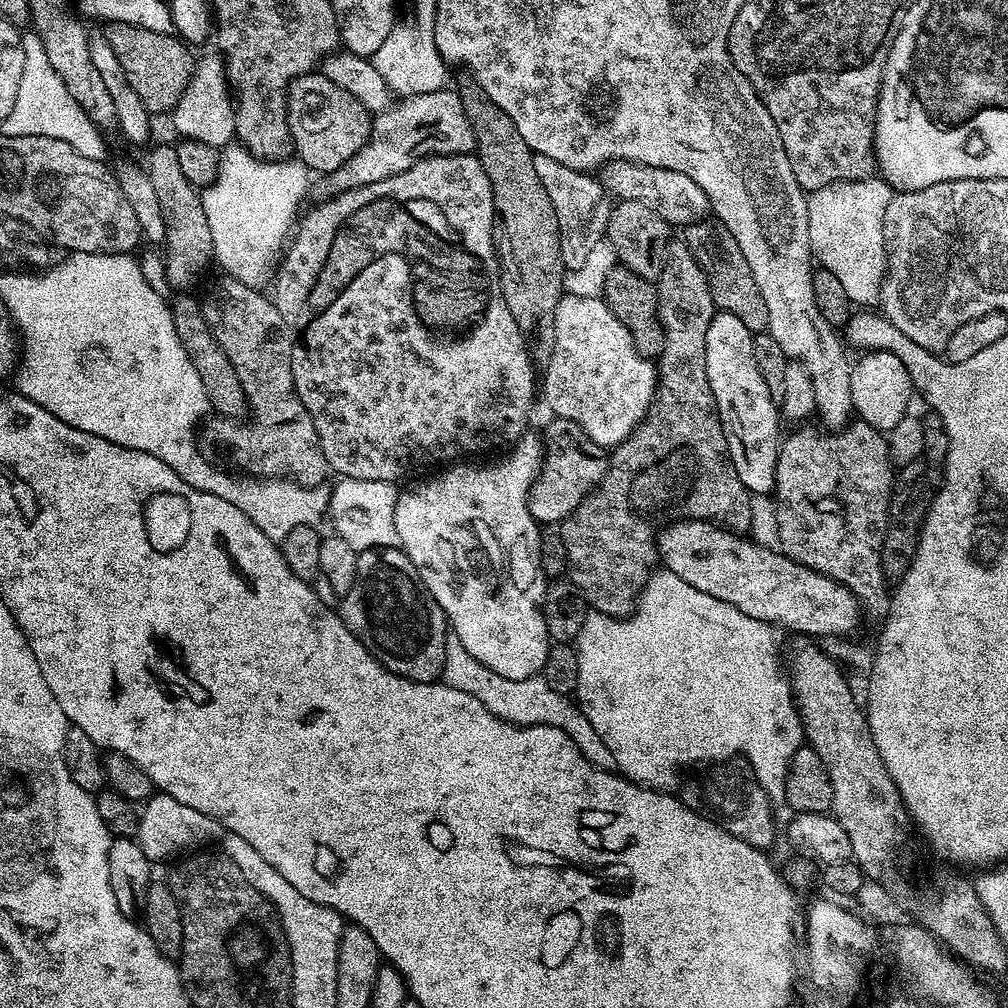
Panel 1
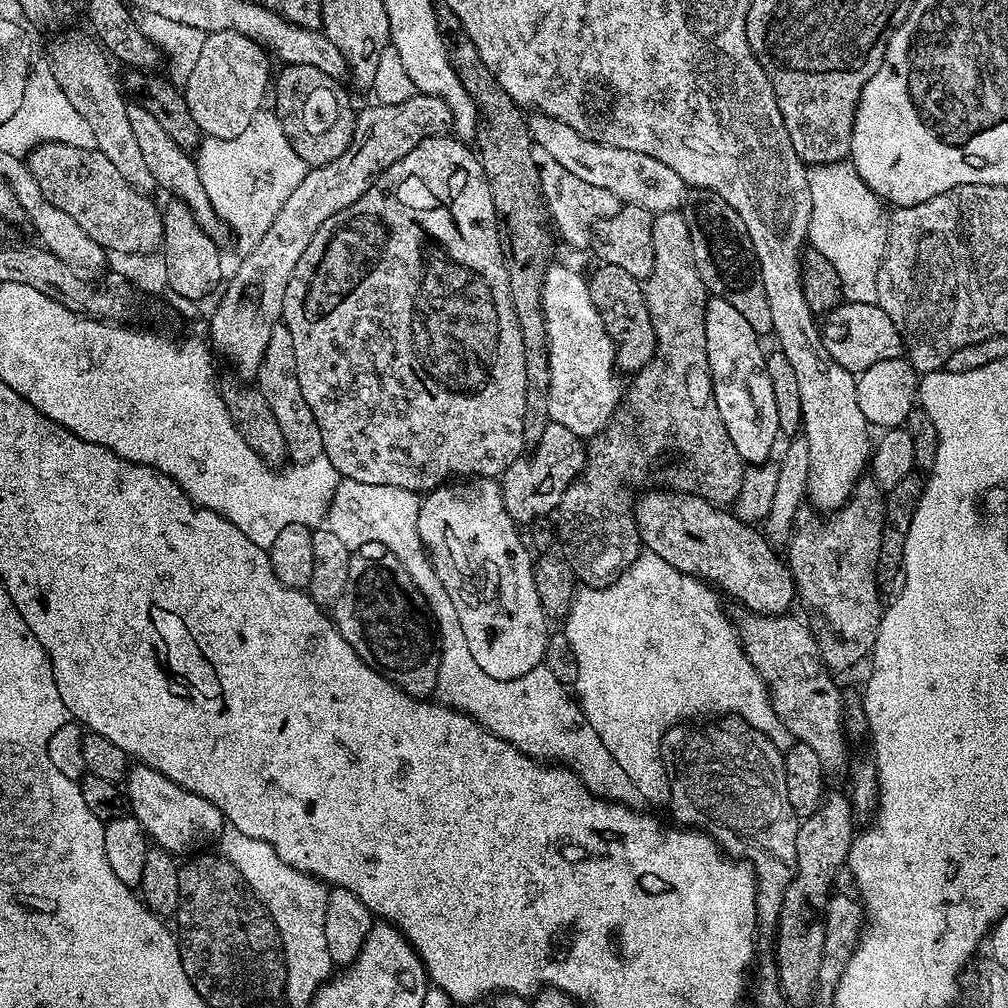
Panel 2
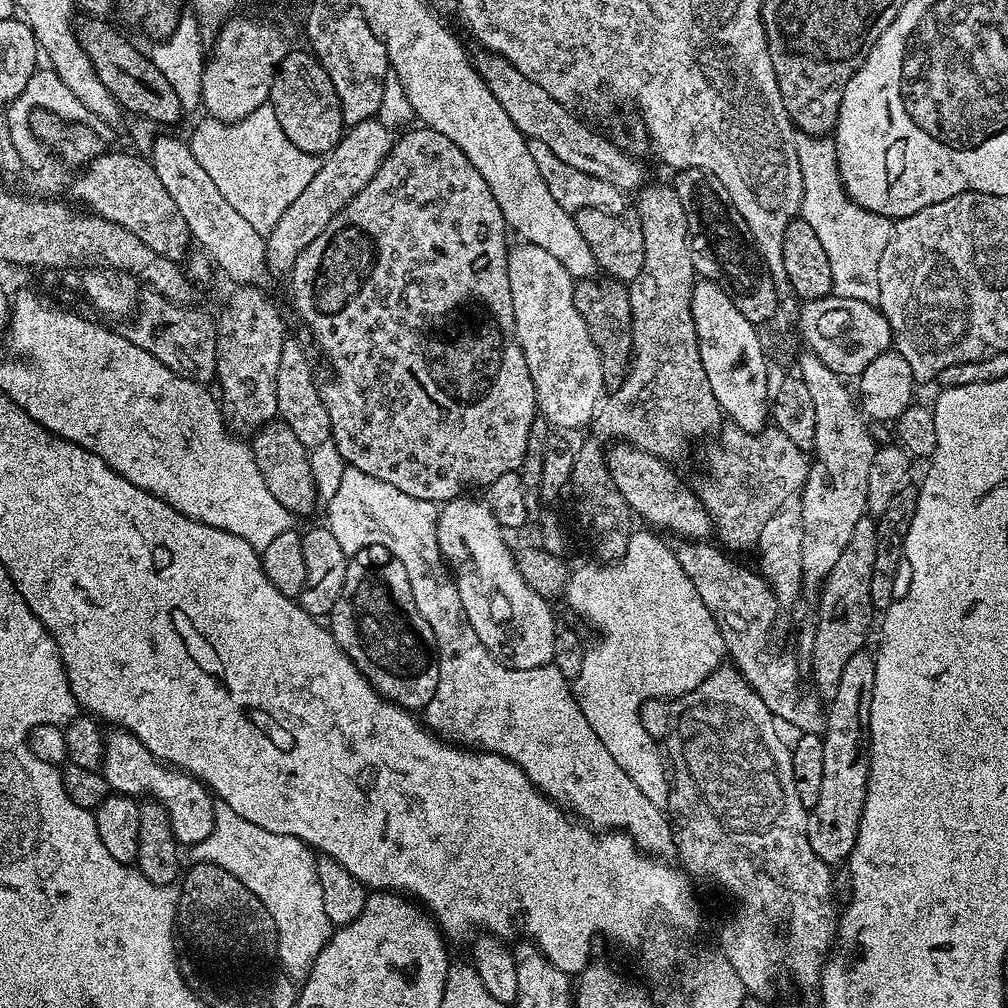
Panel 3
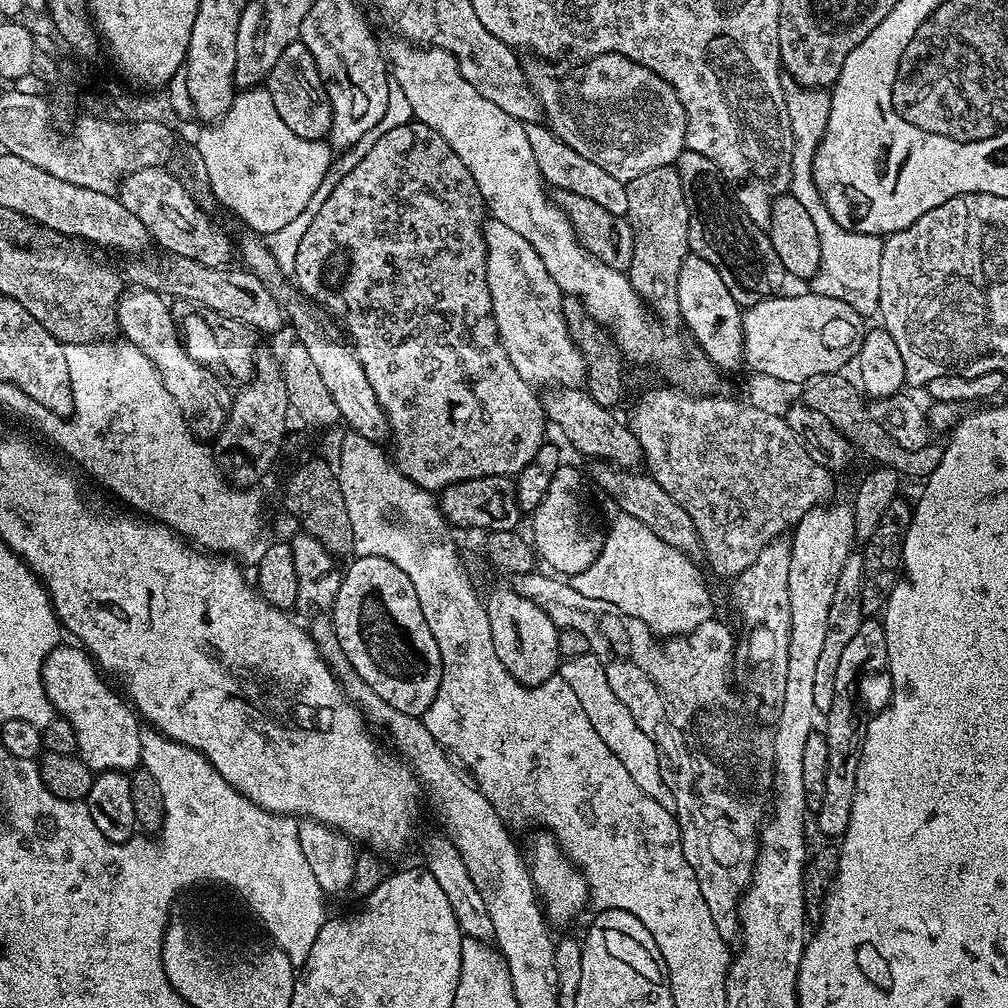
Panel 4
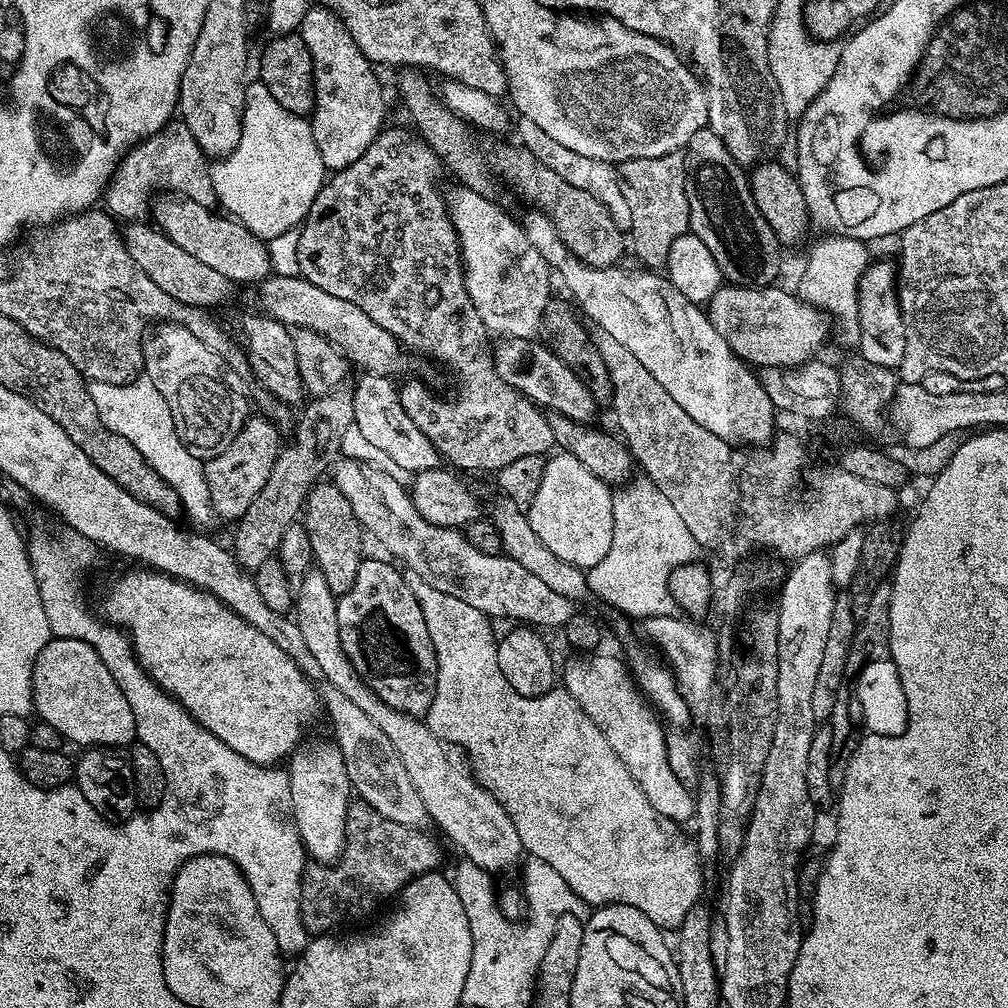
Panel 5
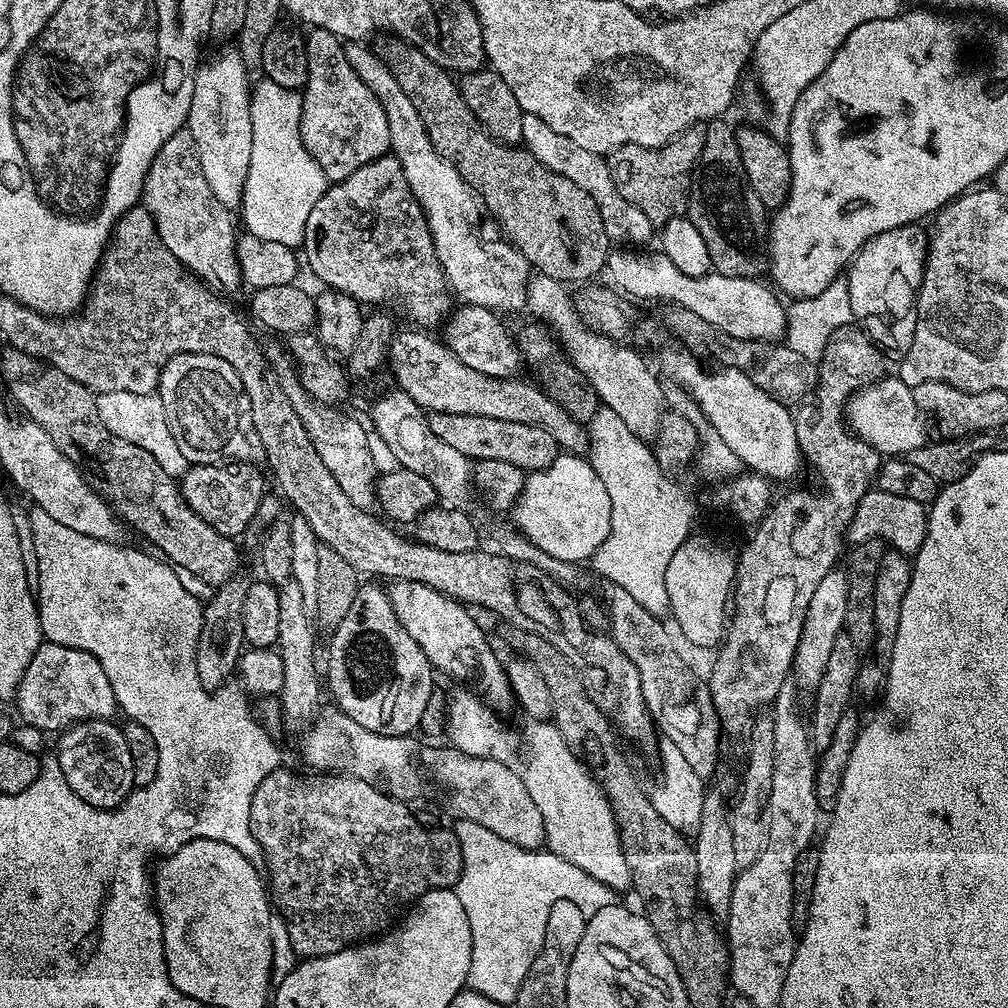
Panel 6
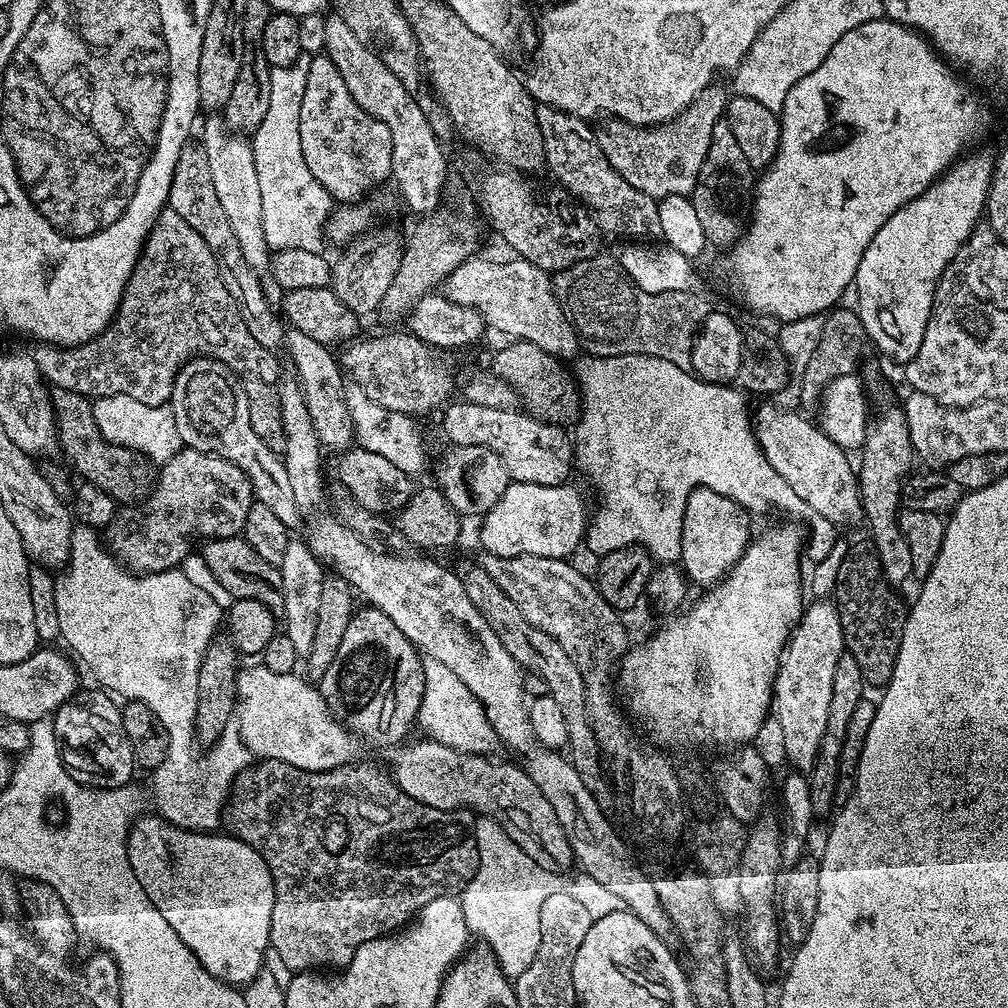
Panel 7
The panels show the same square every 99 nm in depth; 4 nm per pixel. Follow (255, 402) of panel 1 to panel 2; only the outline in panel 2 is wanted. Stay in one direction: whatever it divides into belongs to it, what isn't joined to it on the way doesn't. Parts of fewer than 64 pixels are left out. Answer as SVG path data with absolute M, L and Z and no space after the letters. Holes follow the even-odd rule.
M283 322L274 326L270 334L270 346L260 364L260 370L254 377L259 391L274 412L282 436L288 447L287 455L295 463L310 462L324 455L322 446L322 430L318 430L318 422L314 422L314 414L310 406L306 406L306 398L302 398L302 386L298 384L298 362L294 358L294 338L290 338L290 330Z

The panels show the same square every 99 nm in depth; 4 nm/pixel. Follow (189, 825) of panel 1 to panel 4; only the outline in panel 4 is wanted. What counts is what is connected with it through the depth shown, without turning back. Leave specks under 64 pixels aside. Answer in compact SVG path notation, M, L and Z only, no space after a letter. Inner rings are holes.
M72 642L61 643L42 666L42 682L59 719L74 726L76 755L94 774L131 773L141 767L144 747L140 737L141 721L131 703L115 687L107 684L95 660Z

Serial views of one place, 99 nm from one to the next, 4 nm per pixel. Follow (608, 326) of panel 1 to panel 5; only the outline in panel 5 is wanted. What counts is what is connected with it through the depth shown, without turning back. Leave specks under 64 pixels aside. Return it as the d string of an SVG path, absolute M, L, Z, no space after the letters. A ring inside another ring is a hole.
M456 186L446 196L448 217L460 243L466 290L470 294L470 302L474 302L474 310L478 310L493 337L531 341L535 337L533 335L540 332L550 299L550 269L542 254L530 246L523 223L486 197L484 192L463 186Z

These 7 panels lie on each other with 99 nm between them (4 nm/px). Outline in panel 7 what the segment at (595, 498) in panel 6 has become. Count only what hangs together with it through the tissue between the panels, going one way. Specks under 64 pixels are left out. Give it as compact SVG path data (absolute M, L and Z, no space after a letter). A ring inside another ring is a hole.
M513 481L509 483L506 491L503 492L502 498L495 503L494 507L486 512L481 519L482 526L480 528L480 542L484 549L482 549L487 555L496 557L516 557L516 556L540 556L540 557L558 557L565 559L571 557L571 553L577 548L578 544L583 543L587 533L587 521L588 521L588 509L586 510L586 504L583 496L569 483L556 484L552 486L538 486L536 483L518 483Z

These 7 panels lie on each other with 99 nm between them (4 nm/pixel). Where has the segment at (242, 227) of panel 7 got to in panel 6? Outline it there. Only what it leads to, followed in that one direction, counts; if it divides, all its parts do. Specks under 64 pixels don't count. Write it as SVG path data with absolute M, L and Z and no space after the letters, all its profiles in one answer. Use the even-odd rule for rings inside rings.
M235 47L218 53L213 60L207 60L196 69L194 98L190 98L190 114L186 126L198 148L198 157L203 173L206 174L207 184L214 190L218 201L231 210L236 210L240 208L240 200L244 197L246 174L250 166L250 72L244 67Z

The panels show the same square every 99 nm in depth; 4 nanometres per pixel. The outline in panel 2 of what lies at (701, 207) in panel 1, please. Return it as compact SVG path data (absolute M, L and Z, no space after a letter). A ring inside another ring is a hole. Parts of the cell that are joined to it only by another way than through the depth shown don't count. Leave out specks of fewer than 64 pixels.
M532 114L527 117L527 121L528 133L532 135L535 147L546 150L546 154L550 154L550 158L554 158L554 162L566 166L566 170L570 170L570 174L575 174L577 178L582 178L594 186L602 186L602 190L610 190L610 194L614 194L614 198L618 198L621 205L637 204L642 206L642 210L659 214L675 212L685 203L686 185L684 180L678 178L678 174L674 174L674 170L670 170L670 166L658 162L658 158L650 158L650 154L638 154L638 150L622 150L618 146L606 146L602 142L587 140L582 138L582 134L578 134L572 126L566 126L566 122L558 122L549 116Z

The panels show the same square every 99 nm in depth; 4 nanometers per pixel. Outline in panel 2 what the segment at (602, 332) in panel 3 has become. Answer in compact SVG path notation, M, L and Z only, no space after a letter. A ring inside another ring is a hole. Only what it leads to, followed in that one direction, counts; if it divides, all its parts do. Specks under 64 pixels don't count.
M597 263L595 267L592 276L587 277L590 302L594 302L594 310L598 310L606 334L610 334L616 345L617 369L627 374L641 372L656 353L654 322L650 322L650 310L646 310L643 283L619 266Z

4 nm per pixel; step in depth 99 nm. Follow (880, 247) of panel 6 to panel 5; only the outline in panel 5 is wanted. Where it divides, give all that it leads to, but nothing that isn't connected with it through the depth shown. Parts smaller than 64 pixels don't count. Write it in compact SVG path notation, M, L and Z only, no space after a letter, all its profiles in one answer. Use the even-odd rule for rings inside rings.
M880 260L869 263L860 279L858 290L858 314L860 315L860 342L863 363L878 368L899 369L906 354L906 328L900 313L898 268L895 263Z

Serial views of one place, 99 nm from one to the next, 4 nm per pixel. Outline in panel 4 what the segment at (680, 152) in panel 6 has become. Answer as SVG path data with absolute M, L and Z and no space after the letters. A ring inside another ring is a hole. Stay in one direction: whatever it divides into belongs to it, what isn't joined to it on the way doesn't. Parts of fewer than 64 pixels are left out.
M675 167L646 170L646 174L638 174L638 178L627 181L626 202L626 219L634 234L634 258L630 258L628 281L649 309L656 313L657 320L671 326L680 320L678 274L682 271L682 262L690 255L688 207Z

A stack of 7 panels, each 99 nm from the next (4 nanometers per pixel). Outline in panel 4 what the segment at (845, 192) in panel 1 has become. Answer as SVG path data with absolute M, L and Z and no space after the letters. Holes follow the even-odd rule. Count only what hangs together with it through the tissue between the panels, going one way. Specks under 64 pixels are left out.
M788 78L784 80L784 97L786 110L790 114L790 130L794 134L794 150L790 162L790 194L798 198L802 206L806 206L814 227L818 229L818 242L822 250L820 265L810 281L811 291L826 298L838 298L838 302L846 302L846 306L854 306L854 310L858 310L862 317L875 317L880 310L878 274L882 270L884 240L874 234L862 234L838 226L838 222L834 222L834 214L826 210L818 194L818 186L812 181L814 154L830 116L831 91L802 88L795 80Z

